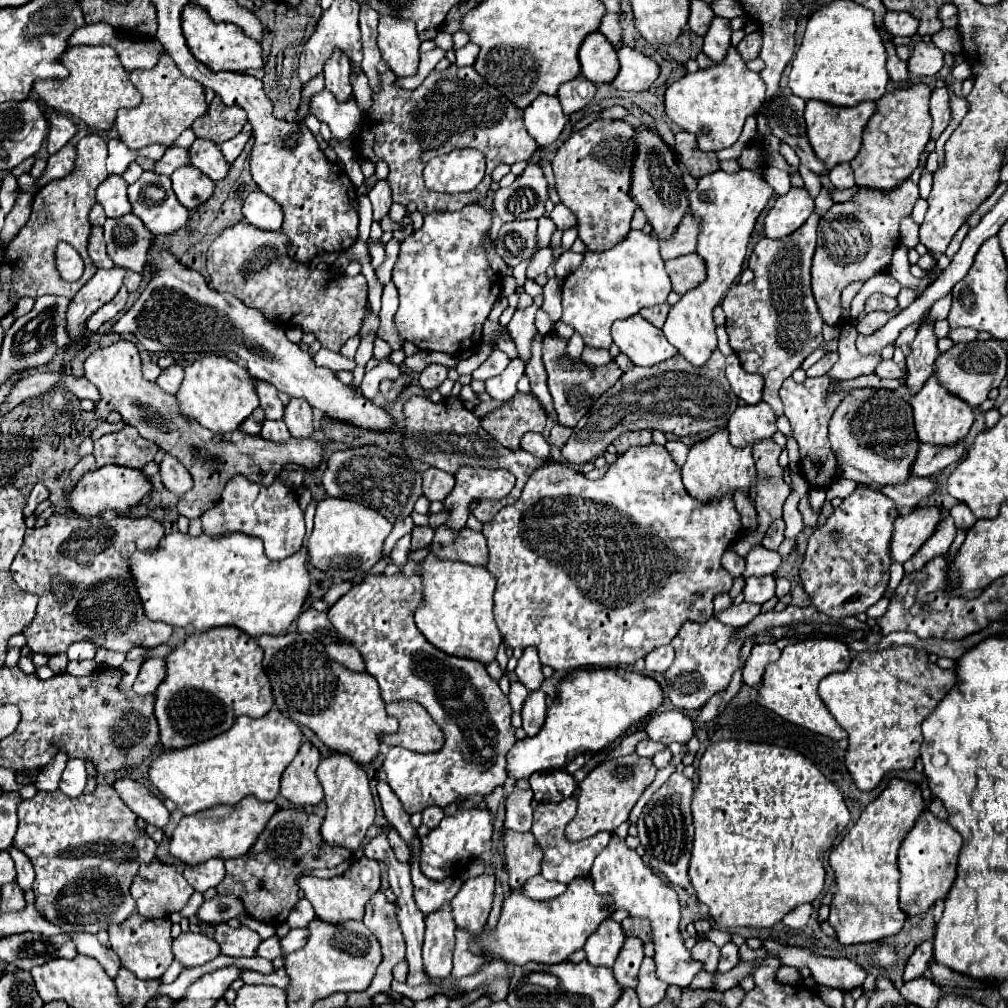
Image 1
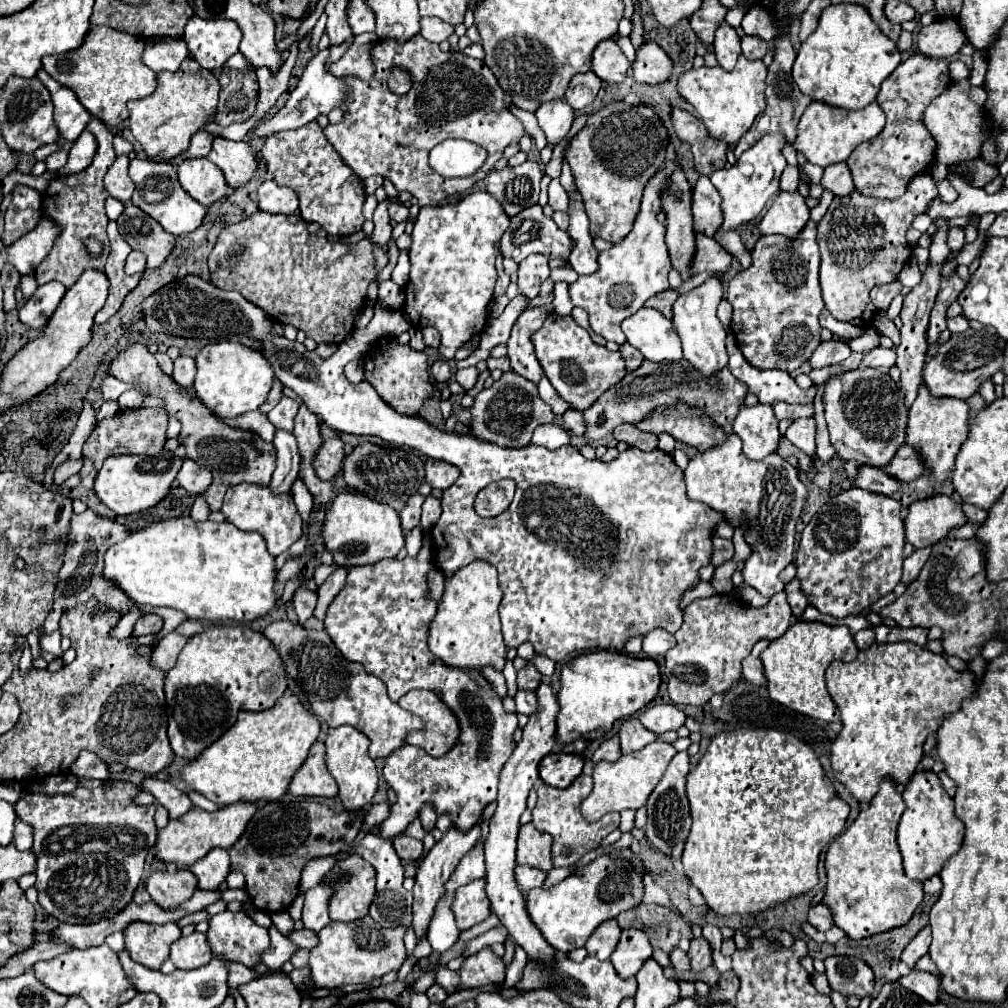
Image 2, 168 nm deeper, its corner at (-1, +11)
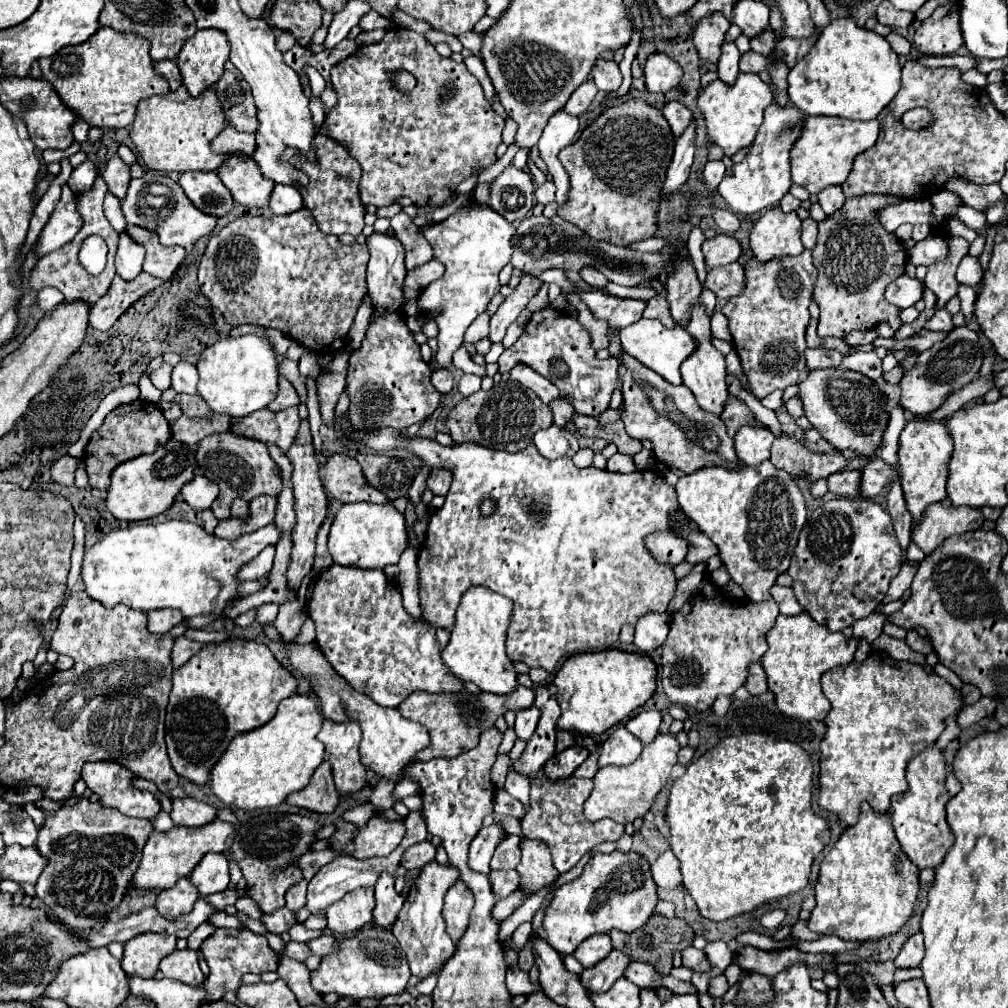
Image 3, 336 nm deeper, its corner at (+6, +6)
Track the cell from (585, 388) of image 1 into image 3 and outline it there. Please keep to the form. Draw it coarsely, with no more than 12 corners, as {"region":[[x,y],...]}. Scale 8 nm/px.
{"region":[[565,310],[531,316],[499,356],[551,380],[575,412],[609,408],[615,358],[597,360]]}

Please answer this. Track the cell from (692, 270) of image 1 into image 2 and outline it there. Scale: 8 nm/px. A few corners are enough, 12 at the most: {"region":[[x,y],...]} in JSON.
{"region":[[696,235],[692,275],[728,271],[732,255],[712,237]]}

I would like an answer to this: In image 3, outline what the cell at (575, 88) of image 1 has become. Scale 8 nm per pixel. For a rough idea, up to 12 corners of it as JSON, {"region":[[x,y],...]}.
{"region":[[587,80],[571,94],[563,110],[581,116],[589,110],[597,86]]}

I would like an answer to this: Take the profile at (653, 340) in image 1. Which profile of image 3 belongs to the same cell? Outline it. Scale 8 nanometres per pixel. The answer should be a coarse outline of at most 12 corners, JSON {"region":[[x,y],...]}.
{"region":[[641,318],[619,332],[623,350],[671,384],[695,350],[679,326]]}

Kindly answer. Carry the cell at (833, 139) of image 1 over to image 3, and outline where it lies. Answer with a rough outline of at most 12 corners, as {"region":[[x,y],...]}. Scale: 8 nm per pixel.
{"region":[[805,116],[791,178],[817,194],[843,184],[879,122]]}

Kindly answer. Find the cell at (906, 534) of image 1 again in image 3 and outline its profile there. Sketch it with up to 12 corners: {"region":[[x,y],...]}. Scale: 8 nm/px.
{"region":[[931,504],[913,524],[911,542],[925,554],[949,536],[977,530],[979,510]]}

